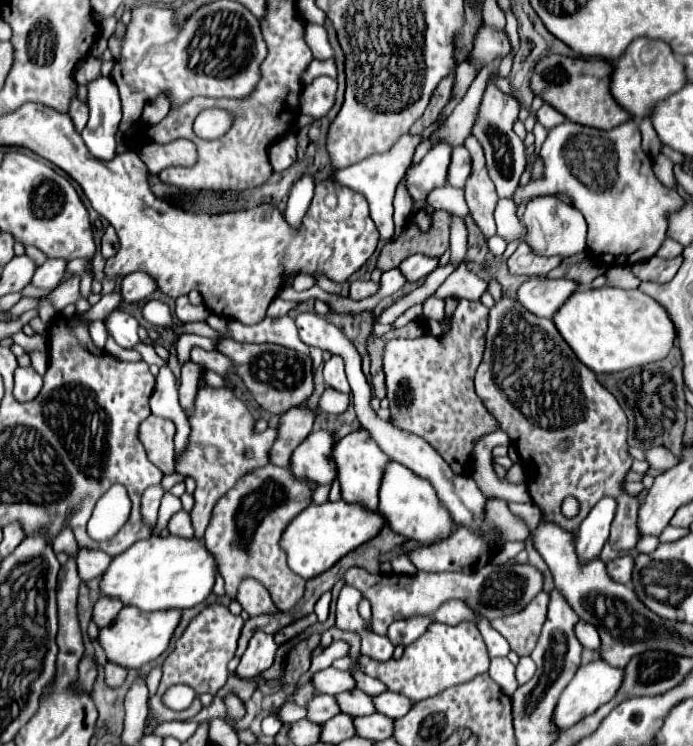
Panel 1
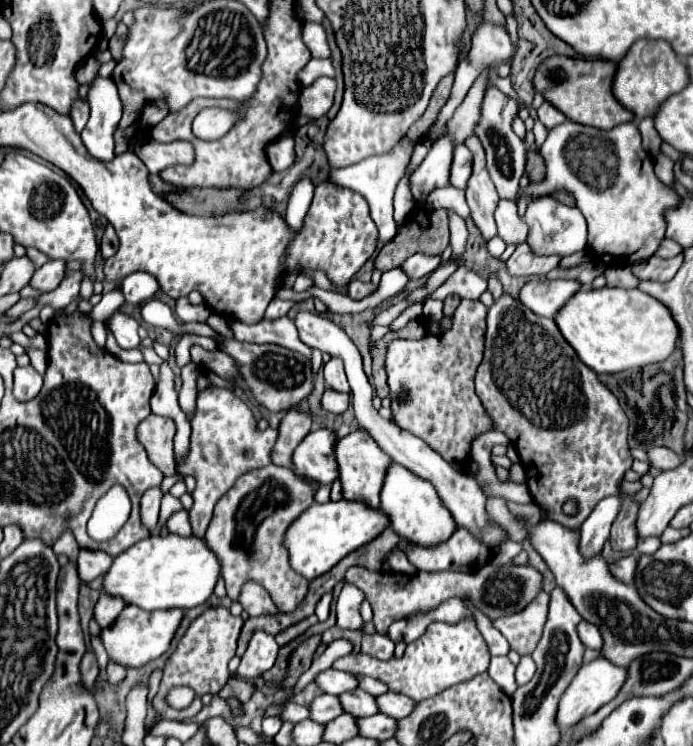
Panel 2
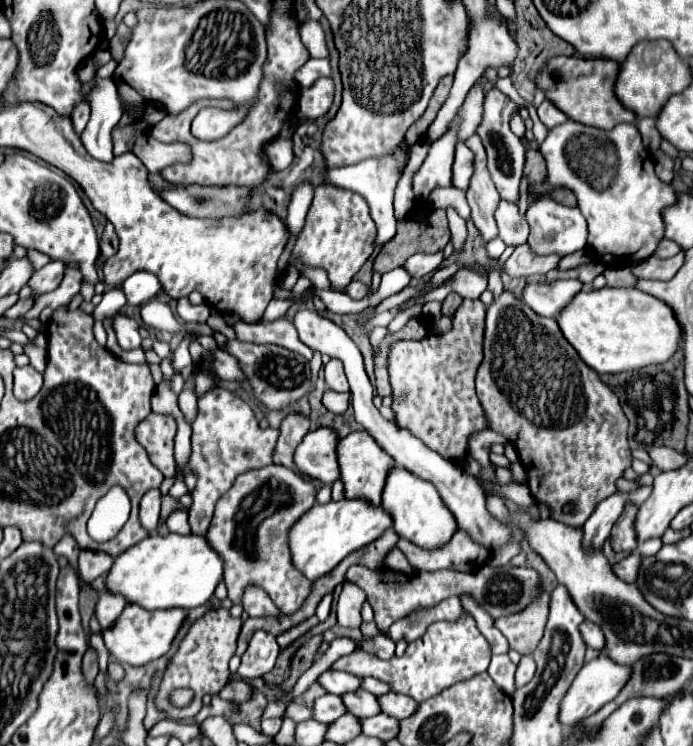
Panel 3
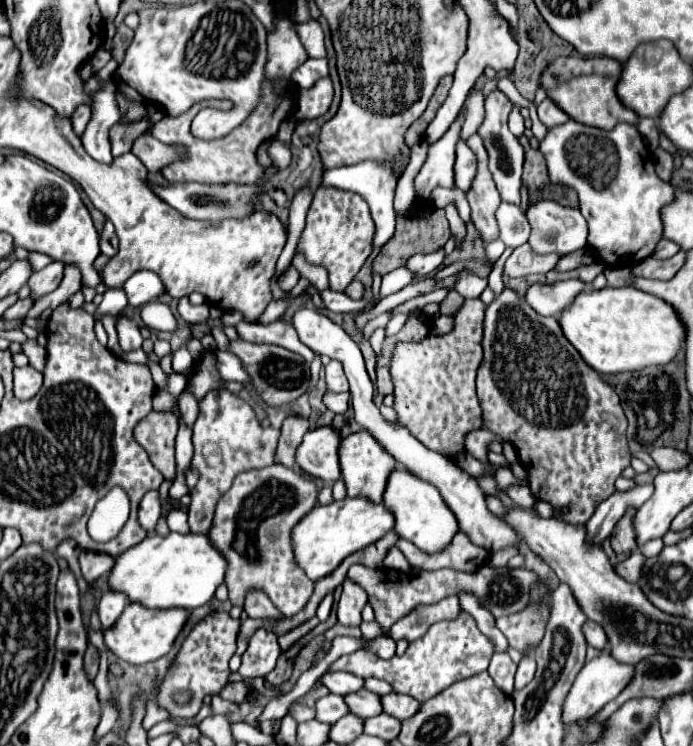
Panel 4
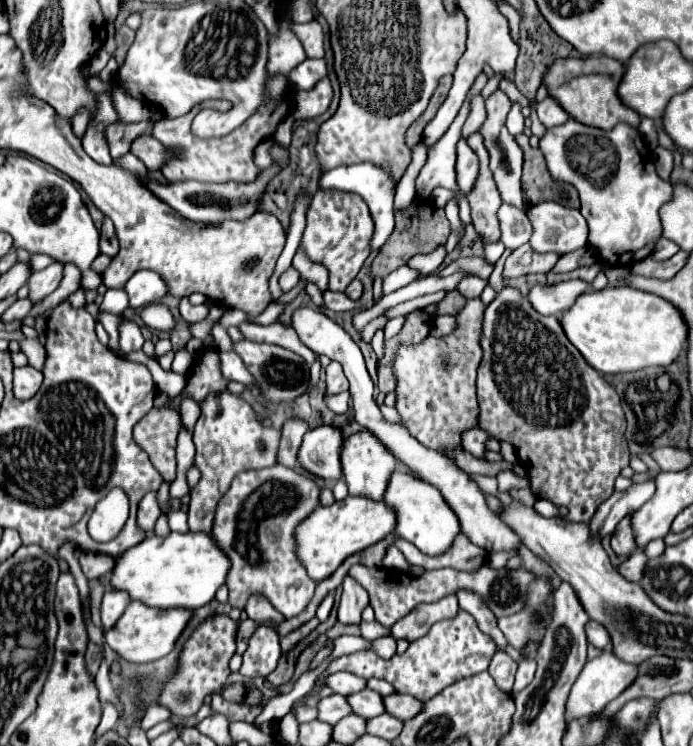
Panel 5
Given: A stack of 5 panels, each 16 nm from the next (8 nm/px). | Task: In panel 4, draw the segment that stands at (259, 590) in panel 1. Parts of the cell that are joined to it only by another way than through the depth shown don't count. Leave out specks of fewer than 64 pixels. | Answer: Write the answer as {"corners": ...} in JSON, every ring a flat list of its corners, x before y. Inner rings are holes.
{"corners":[[248,592,244,598,244,612,250,618,280,618,280,612,276,612,276,606,264,596,264,592]]}

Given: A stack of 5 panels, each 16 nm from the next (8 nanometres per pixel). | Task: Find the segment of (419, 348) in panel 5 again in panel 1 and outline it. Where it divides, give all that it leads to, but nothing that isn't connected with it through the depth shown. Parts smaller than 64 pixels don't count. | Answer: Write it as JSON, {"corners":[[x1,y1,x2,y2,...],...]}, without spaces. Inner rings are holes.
{"corners":[[460,300,452,314,450,334,442,338,436,338,432,334,422,334,420,338,414,338,414,340,392,338,392,340,386,340,384,354,382,354,382,368,386,376,386,398,390,402,388,406,390,424,430,442,438,450,438,454,444,460,448,460,448,466,462,476,468,476,472,470,474,444,482,436,498,430,496,418,486,410,486,406,474,392,474,372,482,360,486,330,488,330,488,308,482,302]]}

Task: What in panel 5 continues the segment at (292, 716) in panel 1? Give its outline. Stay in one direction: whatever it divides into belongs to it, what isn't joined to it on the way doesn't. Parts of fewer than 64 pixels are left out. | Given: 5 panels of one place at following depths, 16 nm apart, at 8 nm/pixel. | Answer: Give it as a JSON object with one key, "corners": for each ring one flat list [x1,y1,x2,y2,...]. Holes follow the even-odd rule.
{"corners":[[296,706,292,708,294,710,294,716,298,722,308,722,308,720,316,720,316,708,310,708,310,706]]}

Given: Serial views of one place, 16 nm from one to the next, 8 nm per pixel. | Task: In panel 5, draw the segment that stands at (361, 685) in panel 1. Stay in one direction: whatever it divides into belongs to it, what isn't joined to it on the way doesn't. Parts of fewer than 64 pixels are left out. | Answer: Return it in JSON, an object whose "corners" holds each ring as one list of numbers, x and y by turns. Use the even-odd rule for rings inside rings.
{"corners":[[376,678,366,680,366,688,374,690,374,692,378,692,380,696,388,696,388,694,392,694,392,692,394,692,390,683]]}

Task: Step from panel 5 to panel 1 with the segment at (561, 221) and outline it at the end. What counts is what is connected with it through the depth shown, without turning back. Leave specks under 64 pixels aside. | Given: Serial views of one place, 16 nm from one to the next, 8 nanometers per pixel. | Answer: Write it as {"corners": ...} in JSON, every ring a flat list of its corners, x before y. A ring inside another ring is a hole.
{"corners":[[534,196,522,216,526,224,526,242,540,256,574,256,586,248,586,220,576,208,556,196]]}

